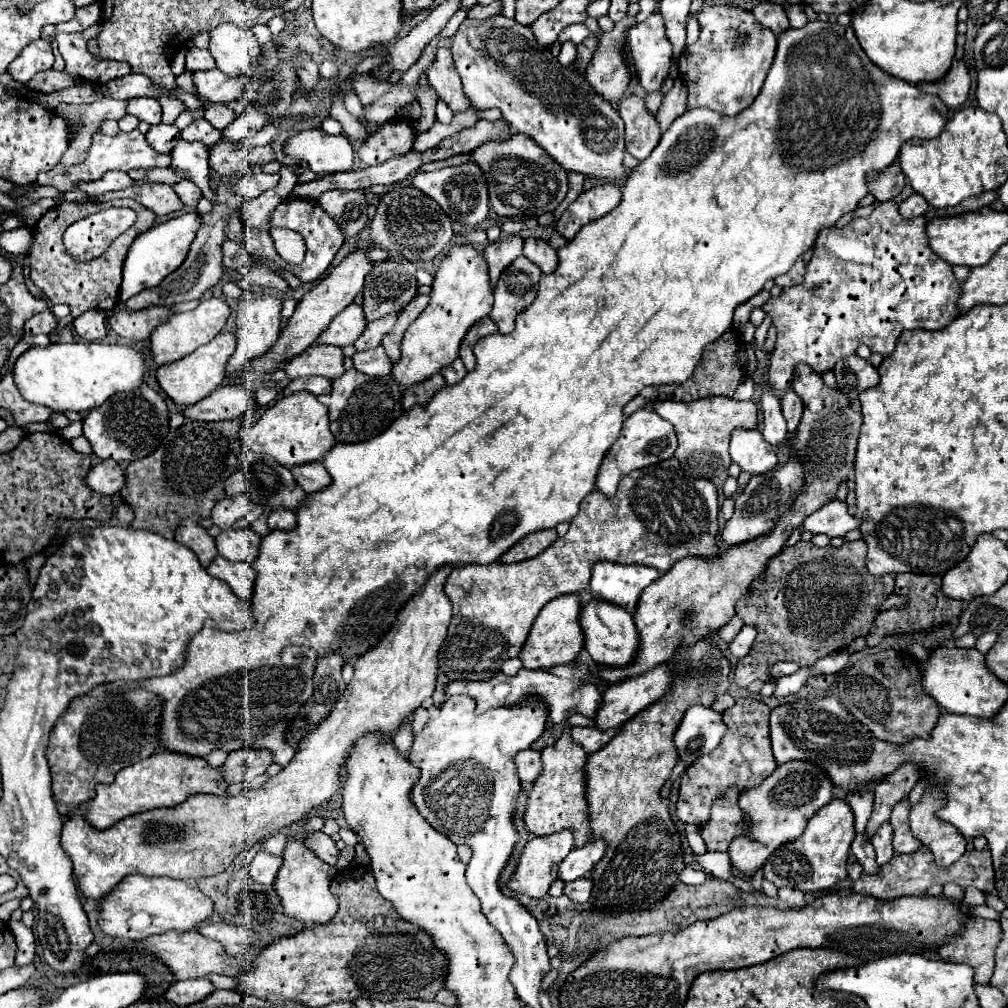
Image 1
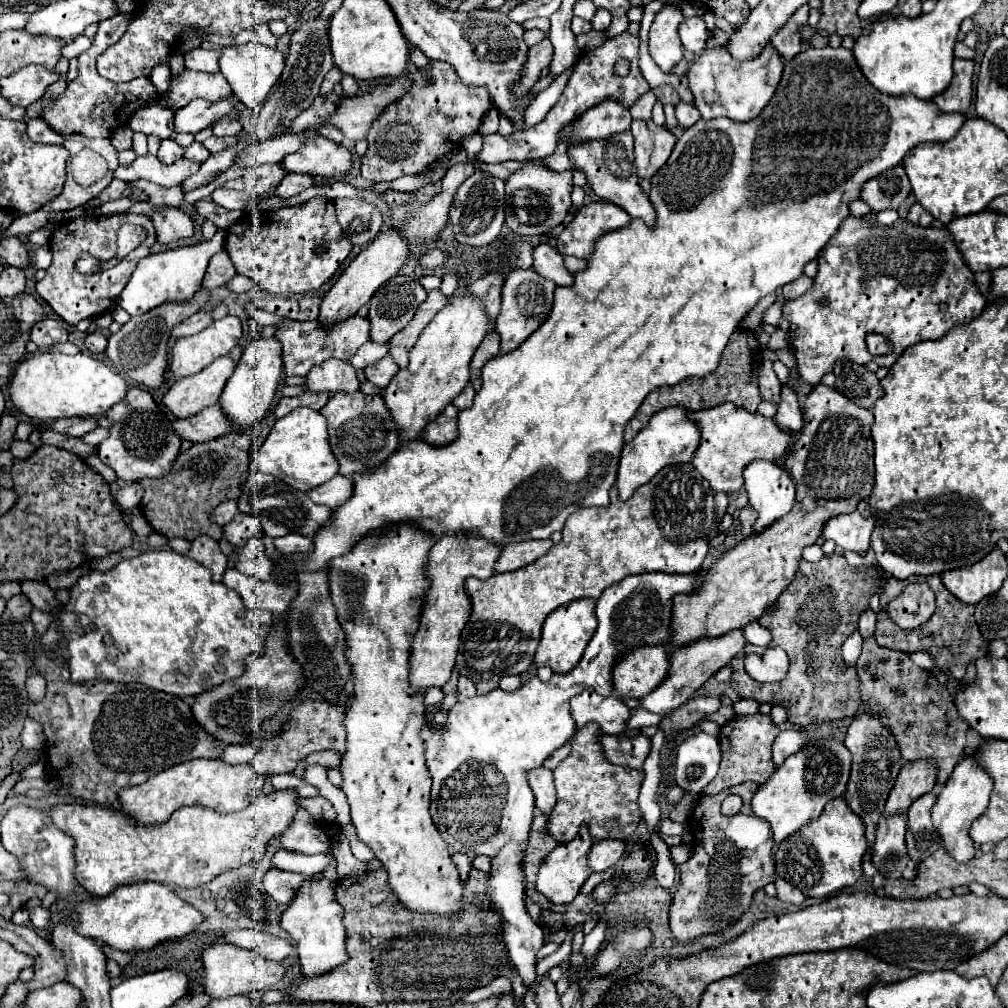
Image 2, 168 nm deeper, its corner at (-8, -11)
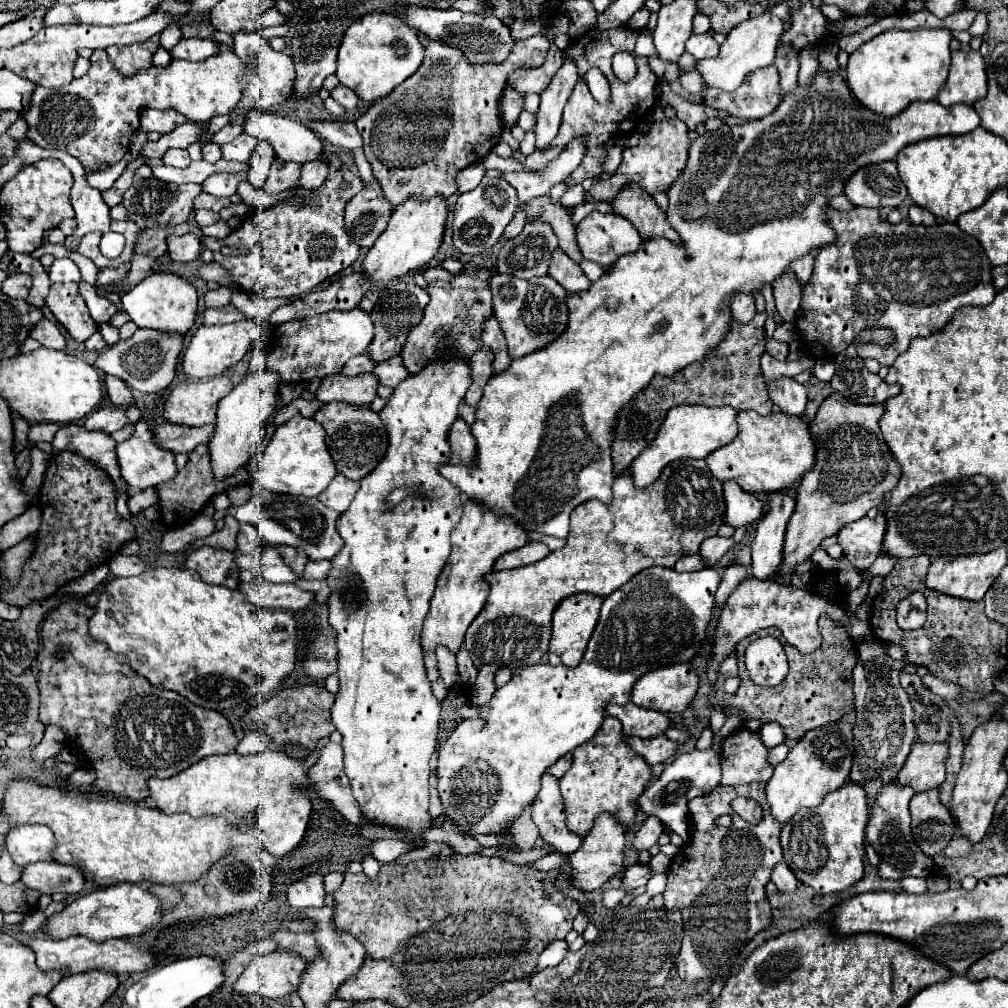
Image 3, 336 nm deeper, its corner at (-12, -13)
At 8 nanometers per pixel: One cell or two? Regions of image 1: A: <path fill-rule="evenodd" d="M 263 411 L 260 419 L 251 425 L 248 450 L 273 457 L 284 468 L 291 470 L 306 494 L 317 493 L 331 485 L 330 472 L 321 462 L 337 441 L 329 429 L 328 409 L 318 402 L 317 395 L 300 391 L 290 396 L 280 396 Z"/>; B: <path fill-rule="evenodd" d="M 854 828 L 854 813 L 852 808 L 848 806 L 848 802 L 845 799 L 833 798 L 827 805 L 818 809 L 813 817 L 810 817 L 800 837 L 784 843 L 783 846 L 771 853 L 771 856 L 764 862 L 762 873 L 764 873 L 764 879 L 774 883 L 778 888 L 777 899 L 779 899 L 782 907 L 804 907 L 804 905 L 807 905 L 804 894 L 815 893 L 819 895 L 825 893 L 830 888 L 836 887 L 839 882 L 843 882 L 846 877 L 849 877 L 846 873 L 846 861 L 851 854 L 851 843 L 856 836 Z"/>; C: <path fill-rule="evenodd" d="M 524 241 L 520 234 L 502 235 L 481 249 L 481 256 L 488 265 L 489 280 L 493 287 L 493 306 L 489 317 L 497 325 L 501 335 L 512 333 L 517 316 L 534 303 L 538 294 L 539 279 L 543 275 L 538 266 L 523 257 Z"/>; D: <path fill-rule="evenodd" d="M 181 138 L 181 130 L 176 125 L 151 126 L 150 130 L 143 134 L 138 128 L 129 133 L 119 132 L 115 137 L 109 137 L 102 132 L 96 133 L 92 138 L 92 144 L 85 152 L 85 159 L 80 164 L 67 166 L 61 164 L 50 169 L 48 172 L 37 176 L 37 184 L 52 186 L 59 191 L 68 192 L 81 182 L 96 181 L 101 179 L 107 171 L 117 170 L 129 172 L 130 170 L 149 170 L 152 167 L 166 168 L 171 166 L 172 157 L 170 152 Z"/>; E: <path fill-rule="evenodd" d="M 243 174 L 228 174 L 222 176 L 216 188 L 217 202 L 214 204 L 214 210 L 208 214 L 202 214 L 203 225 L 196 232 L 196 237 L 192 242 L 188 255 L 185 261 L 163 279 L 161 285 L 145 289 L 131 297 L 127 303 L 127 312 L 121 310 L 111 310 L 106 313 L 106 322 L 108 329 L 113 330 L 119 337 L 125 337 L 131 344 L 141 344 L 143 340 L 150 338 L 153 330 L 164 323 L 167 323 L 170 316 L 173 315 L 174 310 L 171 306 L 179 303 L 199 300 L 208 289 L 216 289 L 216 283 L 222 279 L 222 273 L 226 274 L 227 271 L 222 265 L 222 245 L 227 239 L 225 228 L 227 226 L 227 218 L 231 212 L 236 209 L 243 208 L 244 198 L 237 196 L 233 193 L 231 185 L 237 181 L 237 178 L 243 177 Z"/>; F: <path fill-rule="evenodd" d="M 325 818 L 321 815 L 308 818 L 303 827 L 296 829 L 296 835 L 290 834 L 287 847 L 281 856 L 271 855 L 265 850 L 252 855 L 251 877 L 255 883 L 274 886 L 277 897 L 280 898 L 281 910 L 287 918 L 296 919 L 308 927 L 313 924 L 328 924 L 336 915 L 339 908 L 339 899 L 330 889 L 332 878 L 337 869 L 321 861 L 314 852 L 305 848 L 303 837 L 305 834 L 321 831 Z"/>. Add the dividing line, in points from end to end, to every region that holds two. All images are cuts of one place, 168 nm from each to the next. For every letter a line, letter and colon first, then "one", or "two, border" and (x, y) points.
A: two, border (320, 462), (315, 460), (311, 463), (299, 464), (291, 470)
B: two, border (778, 888), (780, 886), (791, 886), (799, 888), (804, 893)
C: two, border (522, 256), (518, 256), (499, 275), (494, 288)
D: two, border (145, 134), (145, 140), (157, 152), (167, 152), (169, 154)
E: two, border (170, 306), (156, 305), (143, 310), (128, 311)
F: two, border (282, 856), (281, 864), (272, 883), (273, 885)

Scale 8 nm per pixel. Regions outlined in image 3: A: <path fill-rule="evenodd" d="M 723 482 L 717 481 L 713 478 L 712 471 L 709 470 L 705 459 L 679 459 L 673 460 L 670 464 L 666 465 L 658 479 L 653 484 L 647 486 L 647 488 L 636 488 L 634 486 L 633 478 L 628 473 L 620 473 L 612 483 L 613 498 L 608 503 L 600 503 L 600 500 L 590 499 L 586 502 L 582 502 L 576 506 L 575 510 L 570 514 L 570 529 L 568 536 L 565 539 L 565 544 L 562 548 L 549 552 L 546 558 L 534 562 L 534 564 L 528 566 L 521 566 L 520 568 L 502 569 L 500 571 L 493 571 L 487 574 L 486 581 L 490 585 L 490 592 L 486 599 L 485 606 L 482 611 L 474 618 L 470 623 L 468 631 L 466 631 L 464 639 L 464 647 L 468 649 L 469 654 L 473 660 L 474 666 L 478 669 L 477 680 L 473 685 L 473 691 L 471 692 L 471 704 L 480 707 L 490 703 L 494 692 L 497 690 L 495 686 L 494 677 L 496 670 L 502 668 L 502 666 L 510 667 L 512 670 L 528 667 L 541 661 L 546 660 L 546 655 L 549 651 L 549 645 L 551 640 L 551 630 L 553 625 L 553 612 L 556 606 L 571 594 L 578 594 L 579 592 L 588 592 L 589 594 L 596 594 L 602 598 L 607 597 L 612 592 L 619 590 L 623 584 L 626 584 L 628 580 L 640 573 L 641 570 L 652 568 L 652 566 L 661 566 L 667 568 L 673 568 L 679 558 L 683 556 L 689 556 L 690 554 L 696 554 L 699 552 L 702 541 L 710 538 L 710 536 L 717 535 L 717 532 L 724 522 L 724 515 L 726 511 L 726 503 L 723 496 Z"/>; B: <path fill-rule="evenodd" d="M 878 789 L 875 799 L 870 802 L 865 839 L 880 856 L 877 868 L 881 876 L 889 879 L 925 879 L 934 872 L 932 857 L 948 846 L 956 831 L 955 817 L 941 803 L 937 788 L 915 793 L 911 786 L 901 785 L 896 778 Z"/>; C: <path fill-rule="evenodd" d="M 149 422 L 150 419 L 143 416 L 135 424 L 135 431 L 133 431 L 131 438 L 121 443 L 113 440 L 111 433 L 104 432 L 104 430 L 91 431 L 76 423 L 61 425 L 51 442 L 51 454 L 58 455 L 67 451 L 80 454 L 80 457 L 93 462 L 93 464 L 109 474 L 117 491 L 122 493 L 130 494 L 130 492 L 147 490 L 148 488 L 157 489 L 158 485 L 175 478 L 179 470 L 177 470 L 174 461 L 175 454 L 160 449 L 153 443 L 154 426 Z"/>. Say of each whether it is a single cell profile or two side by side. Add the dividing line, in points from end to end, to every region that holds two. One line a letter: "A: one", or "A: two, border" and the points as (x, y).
A: one
B: two, border (914, 792), (908, 803), (911, 834), (916, 844), (931, 857)
C: two, border (117, 443), (115, 447), (116, 462), (119, 466), (120, 476), (130, 491)

